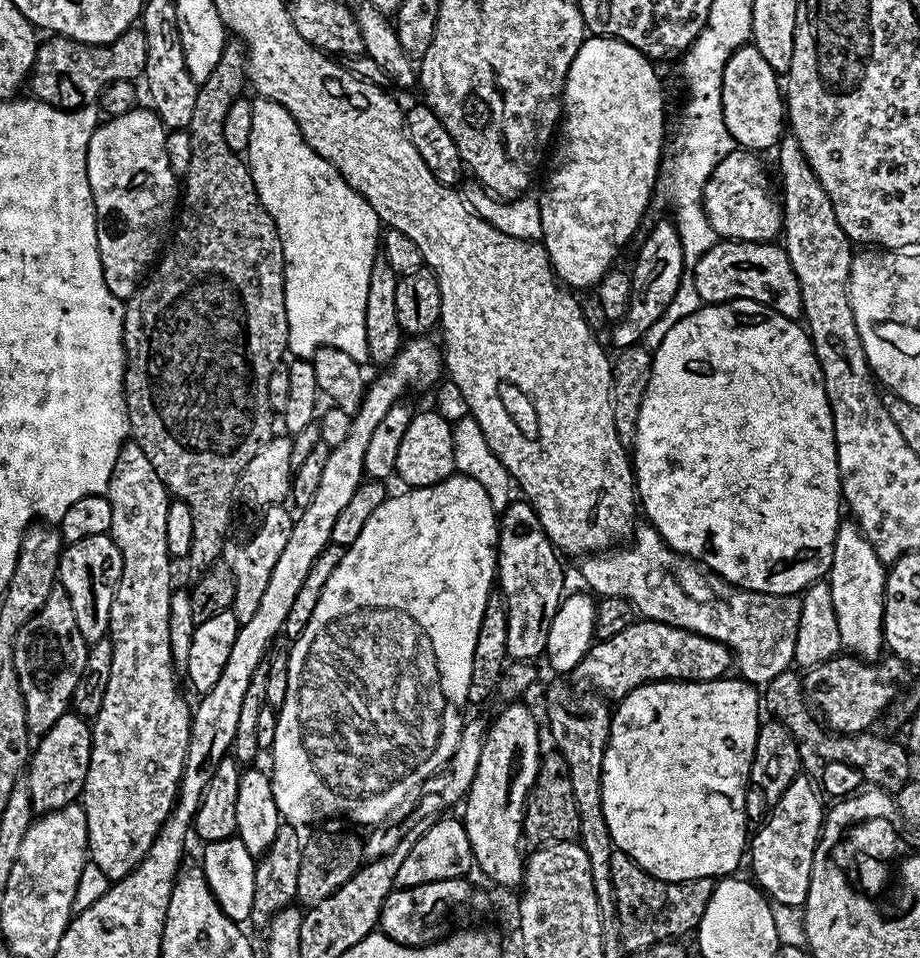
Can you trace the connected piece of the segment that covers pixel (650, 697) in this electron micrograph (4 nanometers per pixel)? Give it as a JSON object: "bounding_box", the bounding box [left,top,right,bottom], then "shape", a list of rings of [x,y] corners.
{"bounding_box":[602,678,762,880],"shape":[[[721,678],[718,680],[711,680],[710,682],[698,682],[697,680],[653,680],[642,686],[638,686],[632,693],[624,697],[615,705],[612,712],[612,725],[608,731],[608,745],[604,751],[604,761],[602,762],[602,810],[606,818],[606,826],[610,830],[610,838],[613,845],[619,851],[625,852],[629,858],[634,861],[642,870],[646,870],[652,876],[657,876],[660,880],[697,880],[698,878],[706,878],[707,876],[713,878],[728,878],[733,875],[732,872],[740,864],[740,859],[745,859],[746,845],[750,840],[750,828],[748,832],[748,812],[744,807],[748,804],[748,796],[750,797],[750,777],[752,775],[752,759],[754,758],[754,746],[756,745],[756,735],[762,723],[762,696],[753,685],[749,684],[743,678]]]}

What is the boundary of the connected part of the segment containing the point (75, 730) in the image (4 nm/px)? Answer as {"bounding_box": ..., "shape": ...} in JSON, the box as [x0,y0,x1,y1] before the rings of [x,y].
{"bounding_box":[26,710,92,814],"shape":[[[71,710],[64,712],[54,726],[50,726],[48,732],[43,733],[35,741],[34,747],[30,752],[30,759],[26,765],[26,787],[32,799],[33,813],[43,814],[53,812],[59,808],[64,808],[67,804],[75,804],[81,799],[86,774],[90,766],[90,754],[92,753],[92,726],[85,717],[79,716]]]}

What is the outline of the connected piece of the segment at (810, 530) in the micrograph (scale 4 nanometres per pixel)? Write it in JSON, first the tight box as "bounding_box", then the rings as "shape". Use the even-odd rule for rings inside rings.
{"bounding_box":[630,300,842,596],"shape":[[[730,300],[727,304],[700,306],[693,316],[682,317],[661,338],[660,345],[654,348],[650,386],[642,398],[630,459],[634,469],[634,487],[643,515],[644,512],[648,515],[645,516],[647,523],[675,552],[699,562],[721,580],[736,584],[739,588],[749,588],[752,592],[795,596],[825,579],[832,566],[834,534],[842,519],[842,493],[830,402],[826,398],[826,386],[814,354],[812,337],[803,323],[786,318],[770,306],[753,300]]]}

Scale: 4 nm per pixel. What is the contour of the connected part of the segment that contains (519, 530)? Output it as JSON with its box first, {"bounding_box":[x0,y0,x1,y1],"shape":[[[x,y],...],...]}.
{"bounding_box":[496,502,566,662],"shape":[[[527,502],[512,504],[503,509],[498,520],[498,547],[496,549],[496,580],[498,592],[504,601],[506,614],[506,650],[508,660],[512,662],[536,662],[546,653],[546,638],[550,634],[550,622],[554,622],[554,614],[560,601],[566,595],[564,589],[564,568],[560,565],[561,557],[557,549],[552,547],[548,535],[544,532],[536,511]]]}

